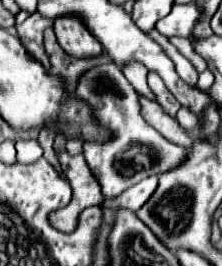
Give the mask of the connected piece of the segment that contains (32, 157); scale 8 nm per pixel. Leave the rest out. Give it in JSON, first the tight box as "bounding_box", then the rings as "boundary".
{"bounding_box":[17,139,43,163],"boundary":[[[19,139],[17,141],[17,161],[19,163],[33,163],[43,155],[43,147],[37,139]]]}

